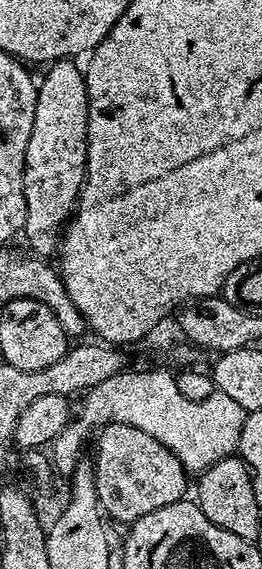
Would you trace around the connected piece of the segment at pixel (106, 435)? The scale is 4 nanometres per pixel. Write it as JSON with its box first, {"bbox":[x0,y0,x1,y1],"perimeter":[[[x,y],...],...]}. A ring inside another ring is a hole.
{"bbox":[94,422,189,524],"perimeter":[[[117,422],[108,423],[99,434],[100,443],[94,457],[96,491],[101,511],[111,521],[113,518],[123,524],[137,522],[142,516],[158,512],[158,508],[166,508],[166,504],[174,504],[187,495],[184,493],[188,490],[189,471],[166,444],[158,444],[158,440],[142,432],[142,428]]]}

